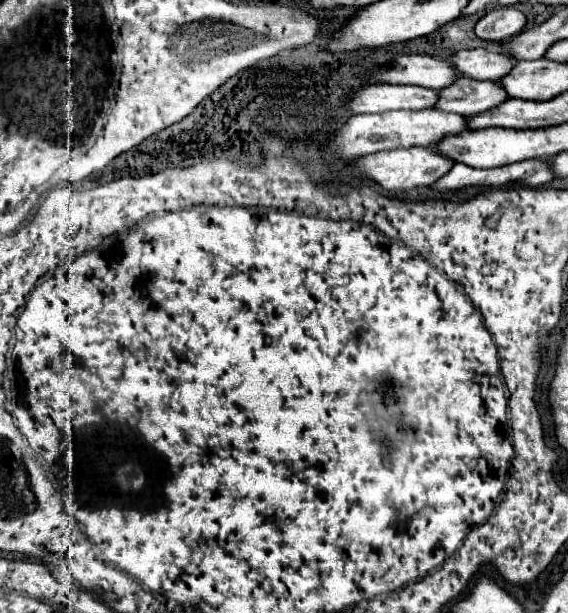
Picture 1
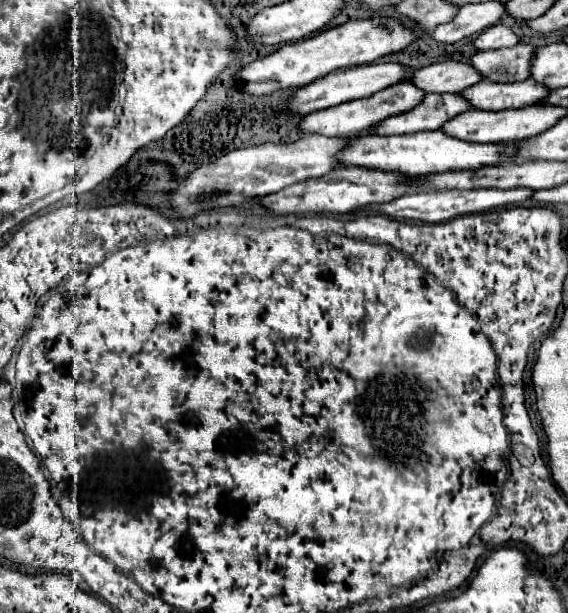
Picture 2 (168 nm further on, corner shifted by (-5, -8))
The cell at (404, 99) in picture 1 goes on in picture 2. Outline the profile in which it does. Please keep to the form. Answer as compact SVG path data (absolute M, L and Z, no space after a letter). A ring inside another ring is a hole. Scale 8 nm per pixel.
M401 82L401 84L393 84L369 98L359 98L359 100L351 100L333 108L325 108L325 110L315 110L311 114L307 114L301 122L299 122L299 130L301 132L309 132L309 134L321 134L321 136L329 136L329 138L349 138L355 136L359 132L363 132L365 128L389 118L391 114L401 114L411 110L413 106L417 106L423 100L425 92L415 88L411 82Z

